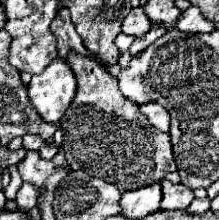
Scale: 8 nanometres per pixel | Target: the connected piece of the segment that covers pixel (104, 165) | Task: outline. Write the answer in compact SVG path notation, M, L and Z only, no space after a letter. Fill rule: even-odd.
M69 51L67 63L77 77L77 93L61 119L65 133L63 151L71 169L83 169L91 177L101 177L121 191L161 181L169 171L175 171L171 137L155 129L139 111L139 105L129 101L117 87L117 79L107 73L107 67L93 55Z

